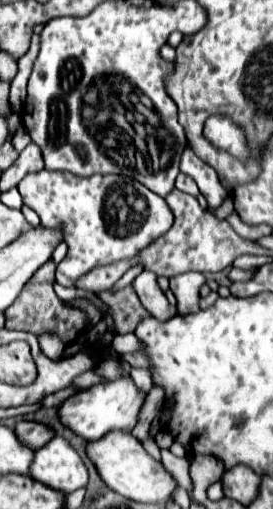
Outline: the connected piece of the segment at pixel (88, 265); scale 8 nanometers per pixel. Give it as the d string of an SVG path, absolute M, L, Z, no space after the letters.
M43 169L39 173L27 175L19 183L17 189L23 197L23 203L39 215L41 225L63 227L63 237L65 237L65 243L69 245L69 251L67 251L67 257L57 265L55 281L65 285L65 287L73 287L73 283L81 275L85 275L87 271L91 271L97 265L109 265L109 263L115 263L121 259L135 257L143 247L147 247L153 239L157 239L159 235L169 231L169 227L173 225L173 213L171 213L171 209L163 197L155 195L153 191L149 191L139 181L125 179L121 175L77 177L77 175L65 173L65 171Z

